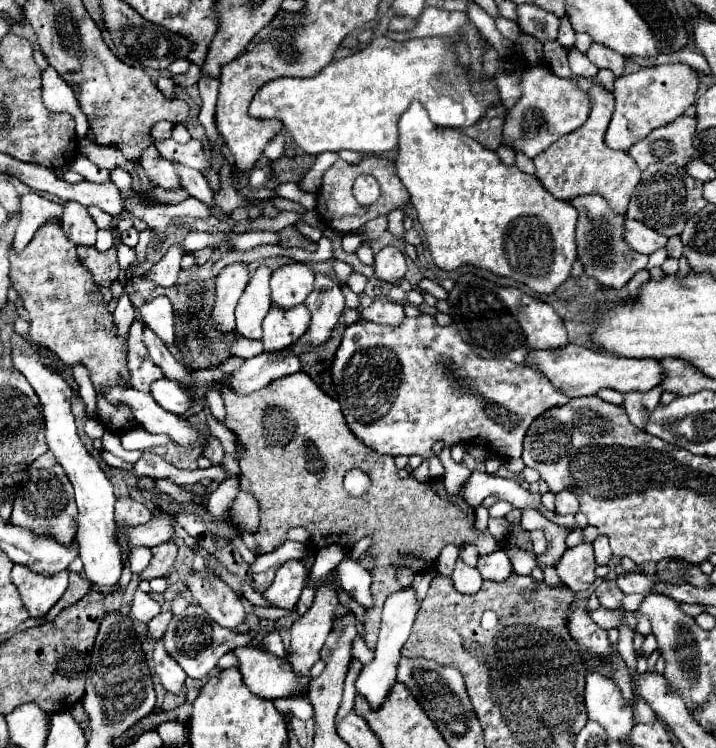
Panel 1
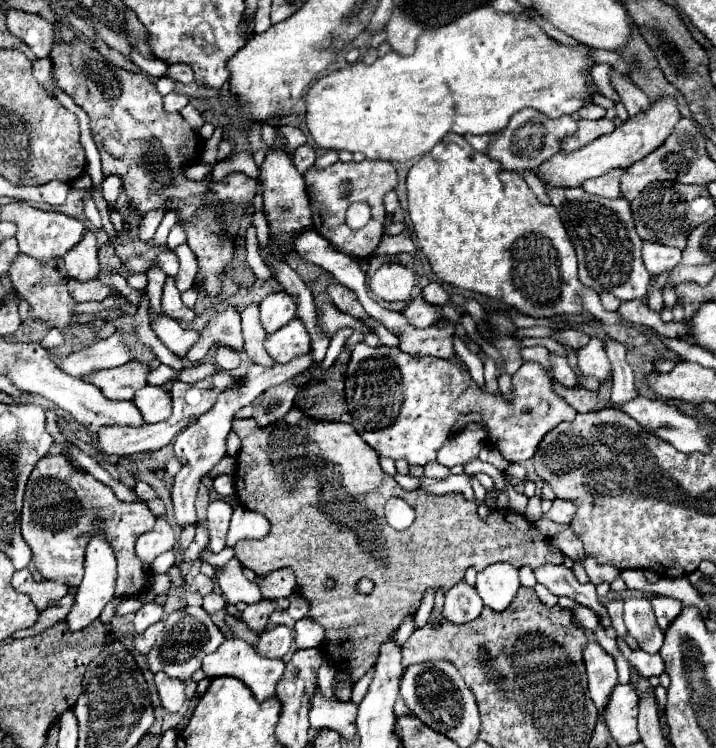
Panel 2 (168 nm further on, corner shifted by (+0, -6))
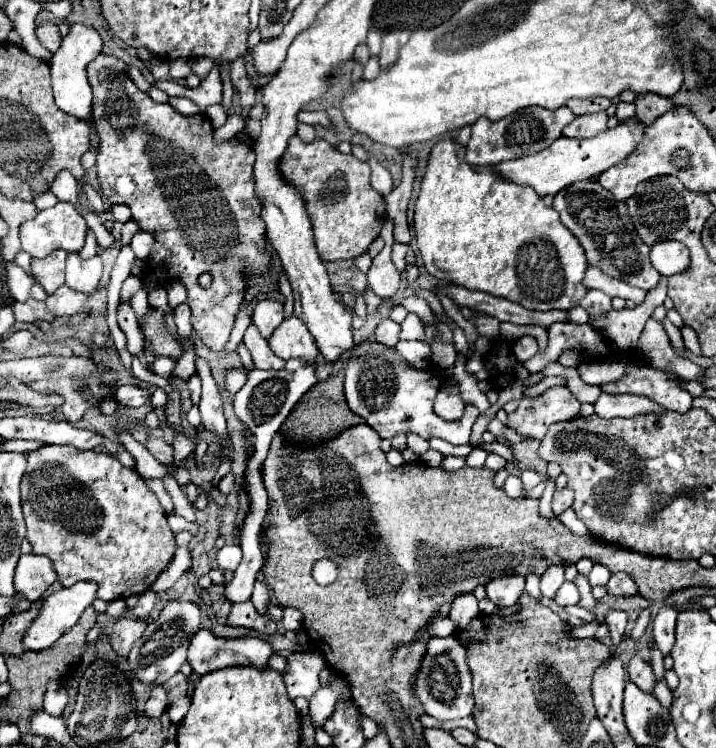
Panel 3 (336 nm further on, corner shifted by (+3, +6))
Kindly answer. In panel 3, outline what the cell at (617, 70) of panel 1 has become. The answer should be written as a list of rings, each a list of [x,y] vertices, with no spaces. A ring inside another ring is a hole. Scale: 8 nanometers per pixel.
[[[641,94],[641,96],[637,98],[635,106],[637,106],[637,116],[639,116],[647,126],[653,124],[653,122],[655,122],[659,116],[663,116],[665,112],[669,112],[669,110],[675,108],[675,104],[673,104],[669,98],[657,96],[657,94]]]

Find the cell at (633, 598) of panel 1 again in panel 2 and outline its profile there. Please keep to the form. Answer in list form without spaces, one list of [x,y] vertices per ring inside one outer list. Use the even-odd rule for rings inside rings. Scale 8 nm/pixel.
[[[654,594],[648,598],[652,608],[654,608],[654,614],[656,614],[656,620],[658,620],[658,626],[662,630],[666,630],[666,626],[680,614],[682,610],[682,602],[672,598],[672,596],[662,596],[662,594]]]

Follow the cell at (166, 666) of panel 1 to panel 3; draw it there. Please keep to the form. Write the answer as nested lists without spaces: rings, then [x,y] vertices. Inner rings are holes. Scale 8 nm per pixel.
[[[153,684],[151,696],[149,696],[149,700],[145,704],[145,710],[143,710],[143,716],[159,720],[165,710],[167,710],[167,692],[163,690],[163,686]]]

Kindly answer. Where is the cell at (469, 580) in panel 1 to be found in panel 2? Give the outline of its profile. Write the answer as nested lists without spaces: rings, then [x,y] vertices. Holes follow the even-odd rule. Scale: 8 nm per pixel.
[[[464,580],[454,584],[446,592],[446,604],[444,604],[444,616],[456,624],[464,624],[468,620],[474,620],[482,612],[484,604],[476,592],[474,586],[466,584]]]

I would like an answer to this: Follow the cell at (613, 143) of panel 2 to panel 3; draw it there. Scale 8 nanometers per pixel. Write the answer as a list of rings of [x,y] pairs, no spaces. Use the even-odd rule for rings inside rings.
[[[629,120],[629,122],[619,122],[617,128],[611,130],[607,128],[605,132],[601,132],[601,136],[595,136],[593,140],[569,140],[563,136],[543,152],[493,166],[493,172],[519,186],[531,186],[541,198],[547,194],[555,196],[565,186],[579,180],[589,180],[591,176],[597,176],[609,170],[611,166],[619,164],[621,160],[625,160],[633,152],[633,148],[637,148],[643,134],[645,134],[645,124],[639,120]]]

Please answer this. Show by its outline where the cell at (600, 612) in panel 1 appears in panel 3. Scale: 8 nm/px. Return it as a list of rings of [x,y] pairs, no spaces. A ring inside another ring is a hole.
[[[565,582],[565,584],[557,590],[557,594],[555,594],[553,600],[555,600],[559,606],[577,604],[577,602],[579,602],[579,590],[577,590],[577,586],[575,586],[573,582]]]

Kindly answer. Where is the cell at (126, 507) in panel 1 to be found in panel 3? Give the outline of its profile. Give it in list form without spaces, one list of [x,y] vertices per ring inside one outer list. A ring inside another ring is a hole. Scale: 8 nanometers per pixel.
[[[41,446],[29,452],[27,470],[21,480],[21,506],[27,524],[25,538],[35,554],[43,554],[53,562],[57,582],[73,586],[75,582],[91,580],[99,586],[97,596],[107,602],[149,590],[177,548],[173,532],[167,526],[167,514],[143,478],[117,458],[95,450],[83,452],[69,446]]]

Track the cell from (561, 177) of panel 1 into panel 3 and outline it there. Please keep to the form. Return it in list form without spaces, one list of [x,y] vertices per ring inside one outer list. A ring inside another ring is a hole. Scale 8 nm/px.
[[[597,112],[597,114],[585,114],[585,116],[577,116],[563,132],[563,136],[569,138],[591,138],[597,136],[599,132],[603,132],[607,128],[607,114],[605,112]]]

